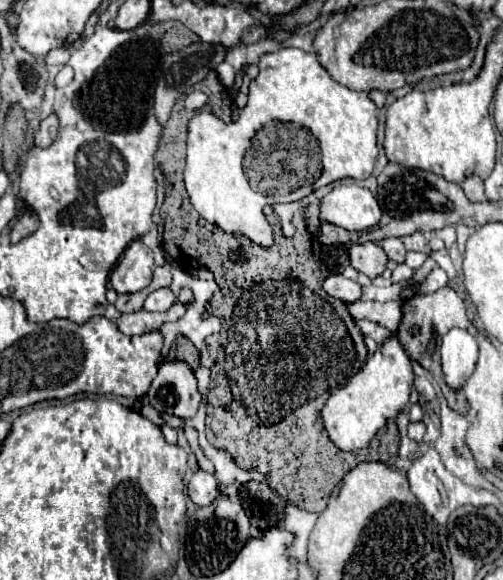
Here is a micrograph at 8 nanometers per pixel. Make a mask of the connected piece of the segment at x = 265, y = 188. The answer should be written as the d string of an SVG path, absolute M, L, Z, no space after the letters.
M283 47L275 53L265 53L261 55L259 61L259 75L251 81L249 85L249 101L247 105L241 109L239 119L233 123L223 123L219 117L215 117L213 113L207 111L199 111L187 127L187 167L185 167L185 187L191 199L191 205L195 207L195 211L209 223L215 223L217 227L221 227L225 233L233 233L233 235L243 235L247 239L251 239L255 245L261 247L271 247L273 245L273 231L269 229L269 223L265 219L265 215L261 215L265 205L275 205L275 203L291 203L291 201L299 201L307 195L311 195L315 189L325 187L337 179L367 179L373 173L375 167L375 159L377 159L377 127L379 127L379 109L377 105L369 99L367 93L359 93L353 91L341 83L337 83L335 79L331 79L331 75L325 71L325 67L317 61L315 53L307 53L303 49L295 49L295 47Z

